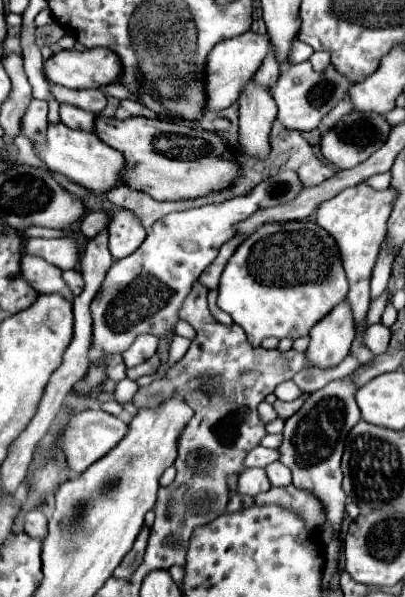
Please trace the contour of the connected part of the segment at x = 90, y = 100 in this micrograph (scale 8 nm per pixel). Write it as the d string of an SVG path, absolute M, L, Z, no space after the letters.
M49 81L49 89L51 89L51 95L55 97L57 103L69 103L73 107L79 107L79 109L95 113L95 115L99 115L107 105L107 99L105 99L103 91L99 91L99 89L75 91L75 89L67 89L57 83L51 83L51 81Z

